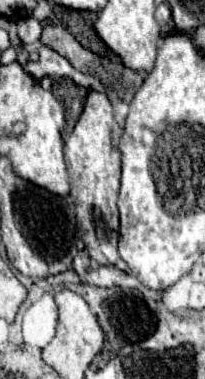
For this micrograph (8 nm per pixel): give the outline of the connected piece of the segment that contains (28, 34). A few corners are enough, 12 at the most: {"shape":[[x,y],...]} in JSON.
{"shape":[[33,16],[19,20],[23,44],[35,44],[41,38],[41,24]]}

